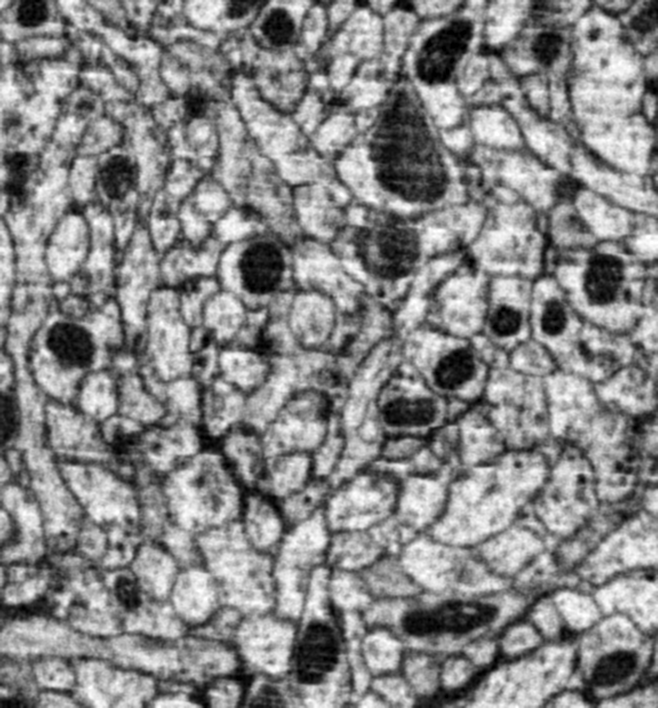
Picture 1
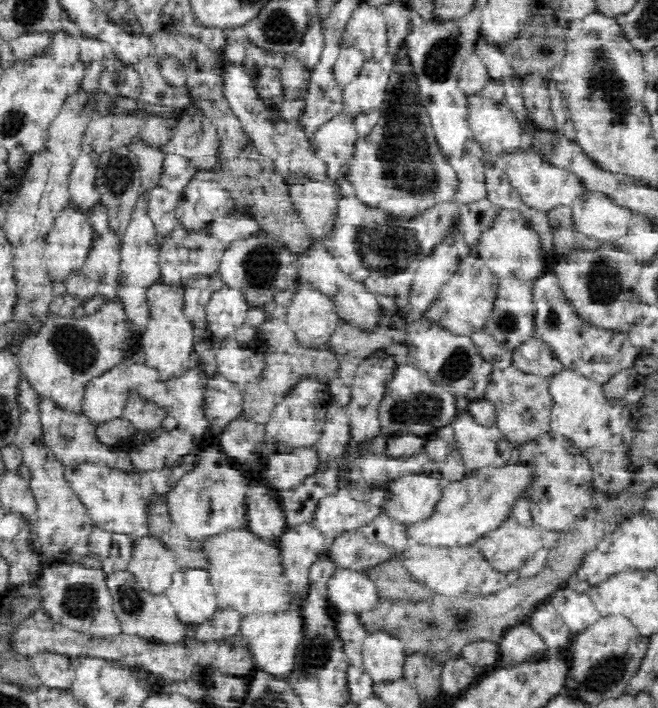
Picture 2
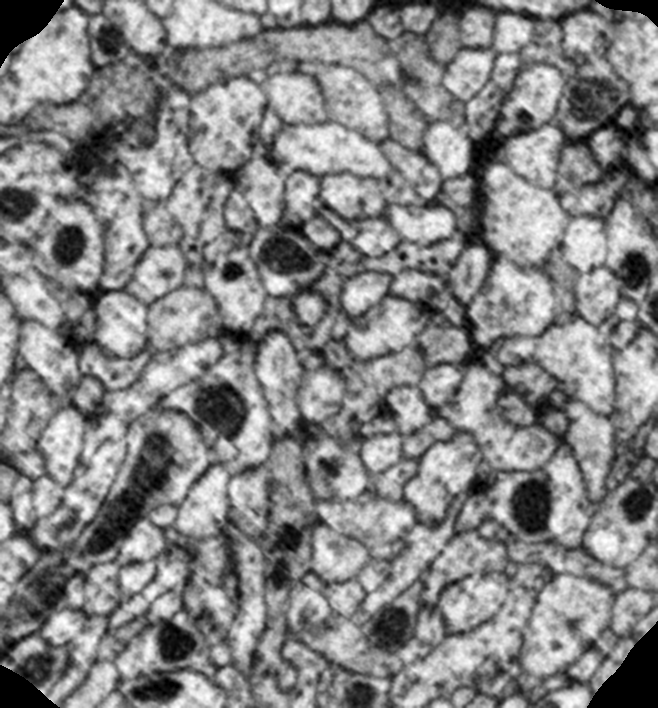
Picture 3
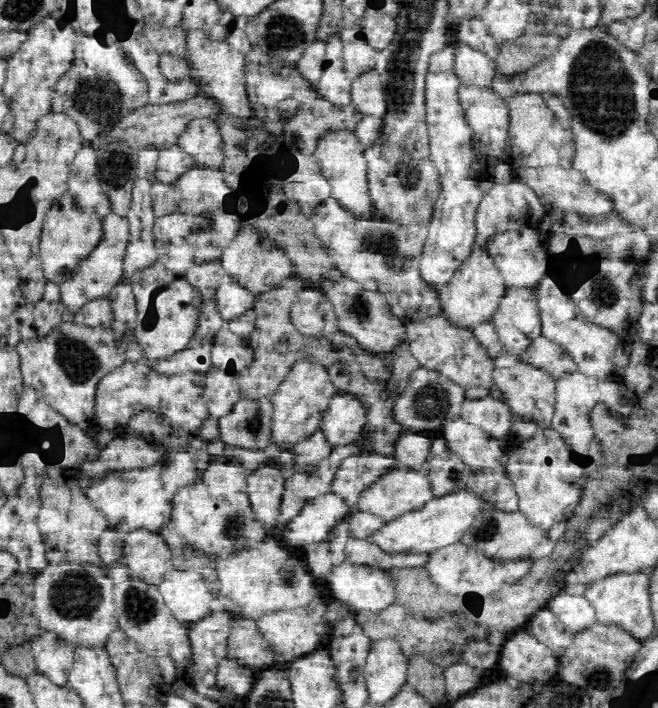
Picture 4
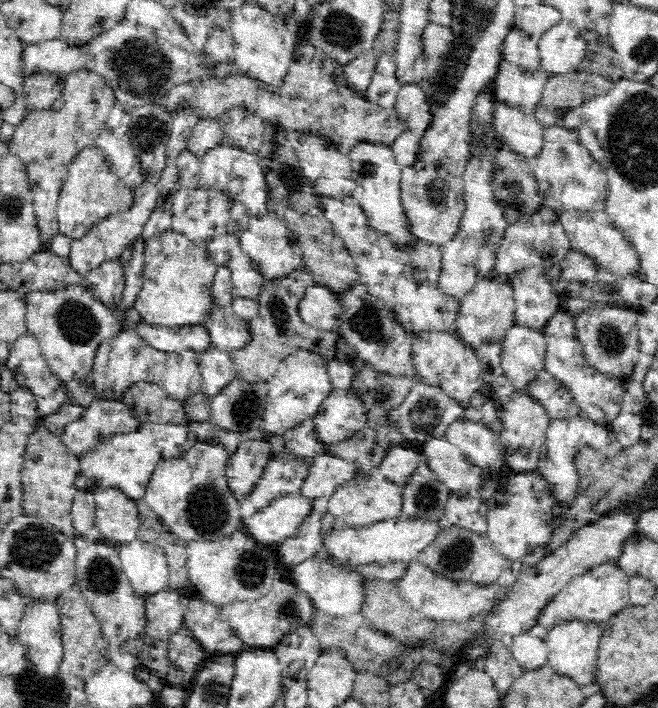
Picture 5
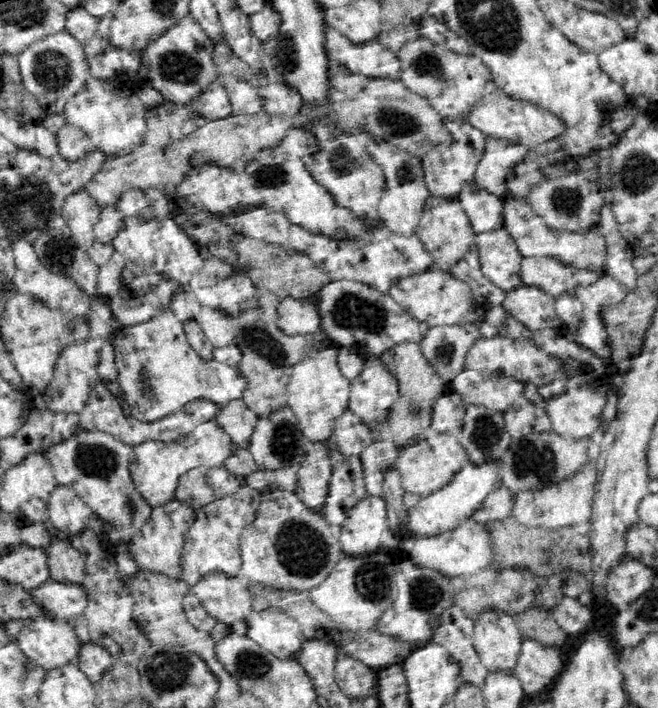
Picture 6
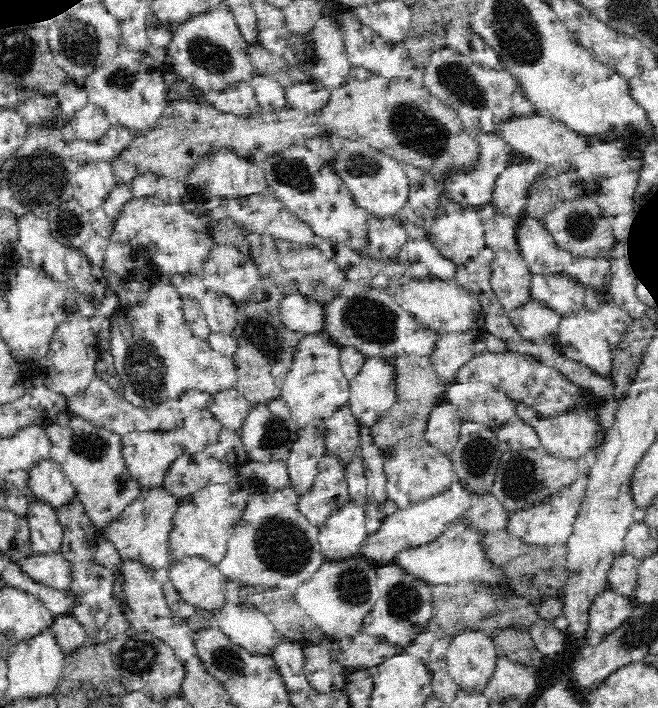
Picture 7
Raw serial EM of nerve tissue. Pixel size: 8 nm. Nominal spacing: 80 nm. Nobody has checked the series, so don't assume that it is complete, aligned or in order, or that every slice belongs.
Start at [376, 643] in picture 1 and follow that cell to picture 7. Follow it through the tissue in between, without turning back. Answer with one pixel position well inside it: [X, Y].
[472, 658]

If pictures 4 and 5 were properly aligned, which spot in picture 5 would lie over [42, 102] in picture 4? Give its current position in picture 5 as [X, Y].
[88, 58]

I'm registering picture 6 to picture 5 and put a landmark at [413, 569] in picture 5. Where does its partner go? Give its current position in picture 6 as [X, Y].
[510, 497]

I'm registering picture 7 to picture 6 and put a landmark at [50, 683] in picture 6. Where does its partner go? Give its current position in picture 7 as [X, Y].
[22, 657]

